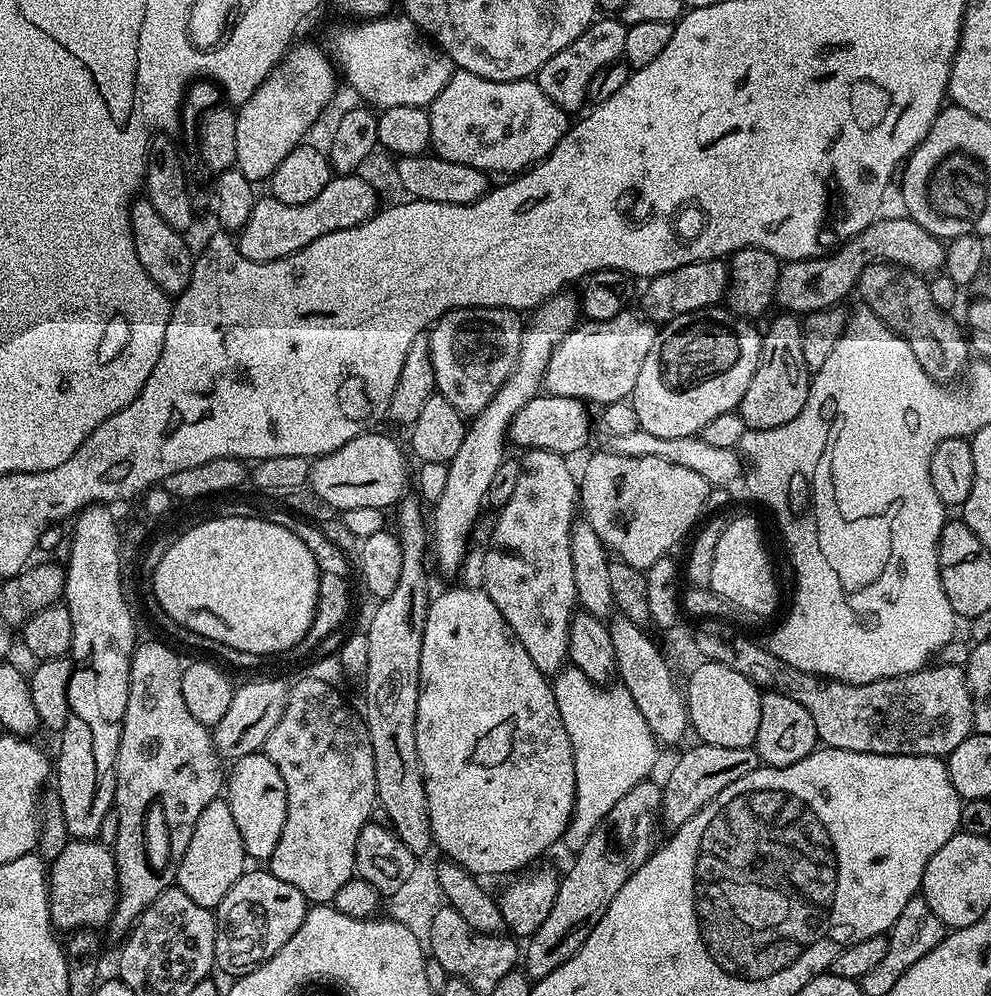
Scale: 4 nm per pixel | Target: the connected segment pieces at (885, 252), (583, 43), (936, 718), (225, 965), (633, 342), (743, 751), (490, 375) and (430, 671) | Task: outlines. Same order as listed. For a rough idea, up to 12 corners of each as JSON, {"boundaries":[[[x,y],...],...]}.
{"boundaries":[[[878,218],[826,256],[781,267],[788,314],[835,308],[875,260],[936,274],[945,241]],[[597,18],[536,71],[560,109],[589,103],[590,78],[621,59],[629,25]],[[724,631],[724,664],[821,745],[947,757],[973,735],[961,665],[847,684]],[[245,871],[214,910],[215,967],[245,976],[302,926],[309,901]],[[625,310],[560,340],[547,395],[628,400],[658,331]],[[685,747],[663,781],[663,819],[685,824],[762,761],[755,747]],[[453,308],[431,325],[439,396],[477,416],[518,362],[511,308]],[[487,592],[433,595],[416,741],[477,878],[561,843],[574,750]]]}

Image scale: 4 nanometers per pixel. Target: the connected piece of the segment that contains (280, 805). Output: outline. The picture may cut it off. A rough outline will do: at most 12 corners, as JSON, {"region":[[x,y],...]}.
{"region":[[263,751],[231,761],[226,799],[245,857],[282,838],[286,782]]}

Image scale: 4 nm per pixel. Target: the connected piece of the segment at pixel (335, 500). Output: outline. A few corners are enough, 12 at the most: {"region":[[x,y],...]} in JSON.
{"region":[[364,432],[311,465],[341,513],[391,509],[410,488],[406,452]]}

